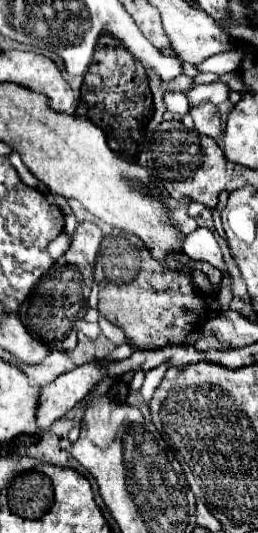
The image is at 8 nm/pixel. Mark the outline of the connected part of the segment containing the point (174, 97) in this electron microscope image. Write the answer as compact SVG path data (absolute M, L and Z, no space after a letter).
M180 90L178 92L168 92L164 96L164 103L173 114L187 114L188 108L190 108L186 95Z

